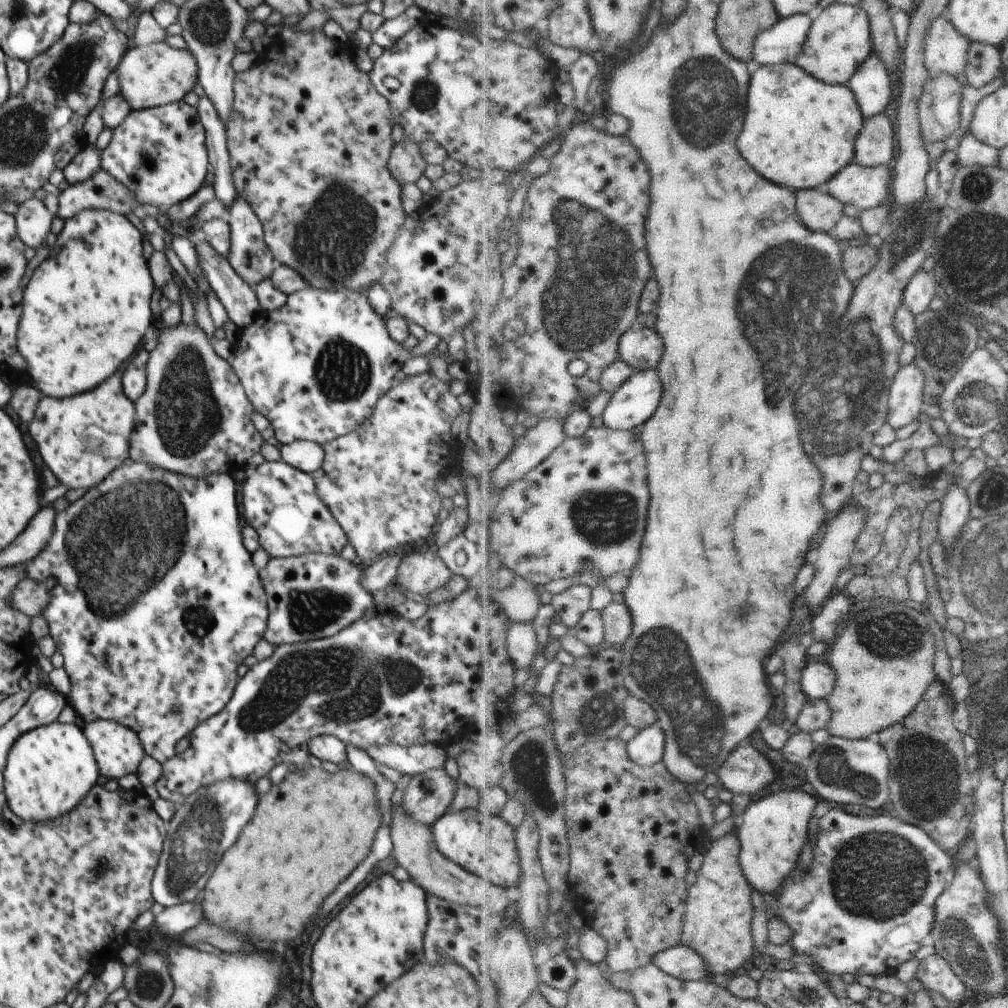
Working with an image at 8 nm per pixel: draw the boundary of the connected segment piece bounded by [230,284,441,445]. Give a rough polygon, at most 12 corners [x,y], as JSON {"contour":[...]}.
{"contour":[[306,286],[230,366],[282,445],[361,425],[410,358],[365,292]]}

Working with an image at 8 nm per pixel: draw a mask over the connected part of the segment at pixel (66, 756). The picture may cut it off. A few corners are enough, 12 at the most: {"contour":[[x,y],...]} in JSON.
{"contour":[[80,722],[22,734],[4,774],[24,822],[74,810],[100,776]]}

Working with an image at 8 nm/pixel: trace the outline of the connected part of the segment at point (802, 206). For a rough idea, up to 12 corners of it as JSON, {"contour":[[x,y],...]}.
{"contour":[[821,189],[796,193],[812,230],[832,233],[846,204]]}

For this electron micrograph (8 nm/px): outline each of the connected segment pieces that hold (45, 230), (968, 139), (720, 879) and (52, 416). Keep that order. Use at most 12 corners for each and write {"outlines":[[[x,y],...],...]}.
{"outlines":[[[36,197],[14,216],[18,236],[36,249],[51,240],[53,216]],[[970,131],[957,153],[961,167],[999,166],[1000,149],[978,142]],[[737,828],[713,842],[691,887],[681,944],[712,975],[754,956],[754,888]],[[120,372],[43,396],[30,436],[70,488],[130,456],[135,403]]]}

